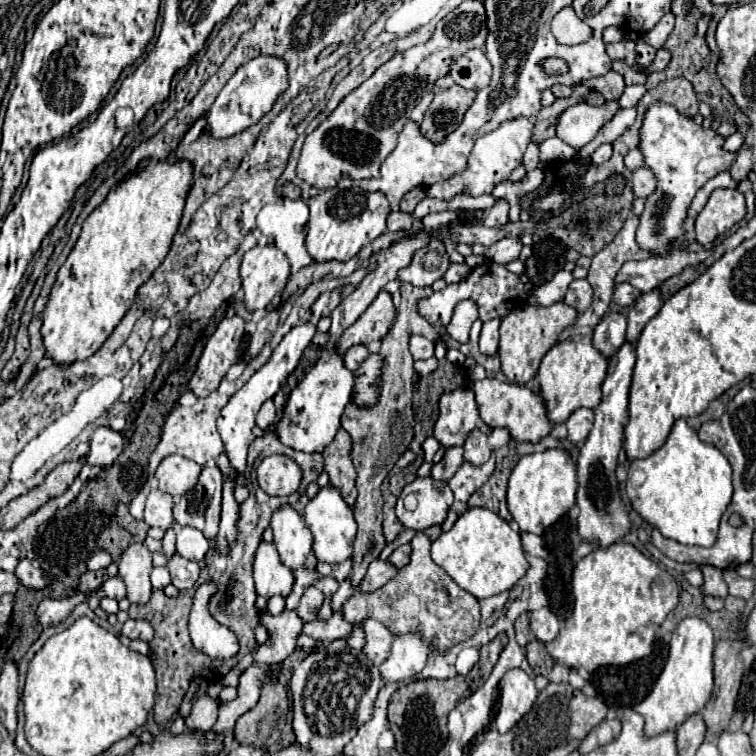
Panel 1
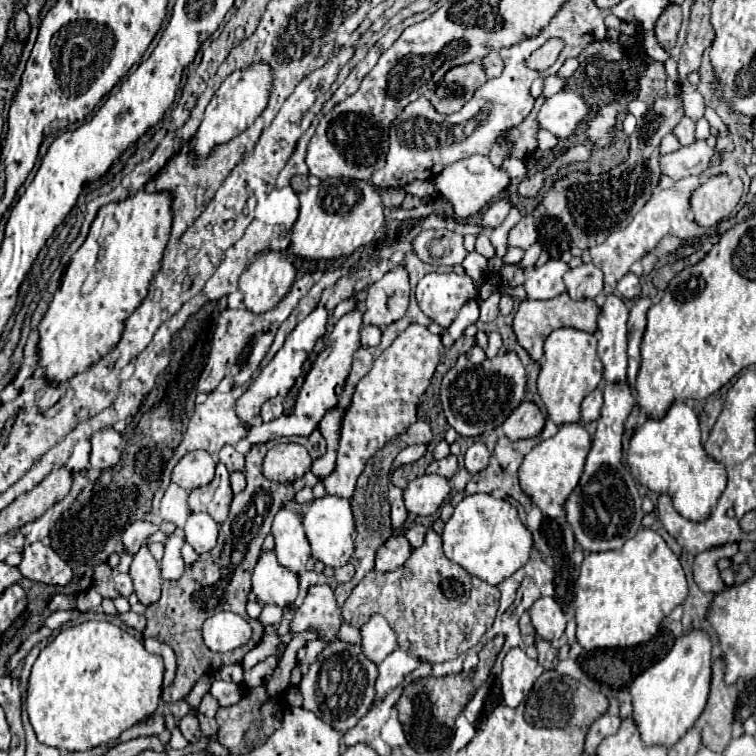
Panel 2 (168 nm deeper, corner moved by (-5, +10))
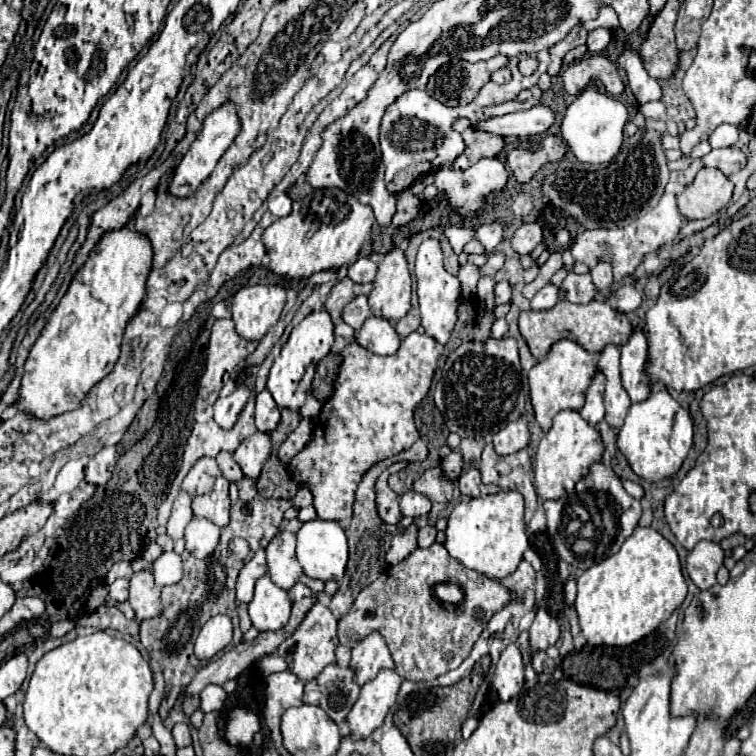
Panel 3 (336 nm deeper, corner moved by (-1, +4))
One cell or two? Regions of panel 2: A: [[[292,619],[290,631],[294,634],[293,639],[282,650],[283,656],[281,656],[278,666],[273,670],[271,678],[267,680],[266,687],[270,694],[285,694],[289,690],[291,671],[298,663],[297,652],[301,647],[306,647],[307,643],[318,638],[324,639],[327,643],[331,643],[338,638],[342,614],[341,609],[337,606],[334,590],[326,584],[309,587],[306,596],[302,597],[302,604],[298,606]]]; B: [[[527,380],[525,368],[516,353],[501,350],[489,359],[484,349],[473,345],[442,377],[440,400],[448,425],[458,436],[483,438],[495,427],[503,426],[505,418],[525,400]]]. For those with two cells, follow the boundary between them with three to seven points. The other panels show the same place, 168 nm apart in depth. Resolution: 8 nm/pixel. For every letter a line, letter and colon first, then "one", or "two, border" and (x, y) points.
A: two, border (294, 636), (306, 628), (313, 628), (319, 637)
B: one

